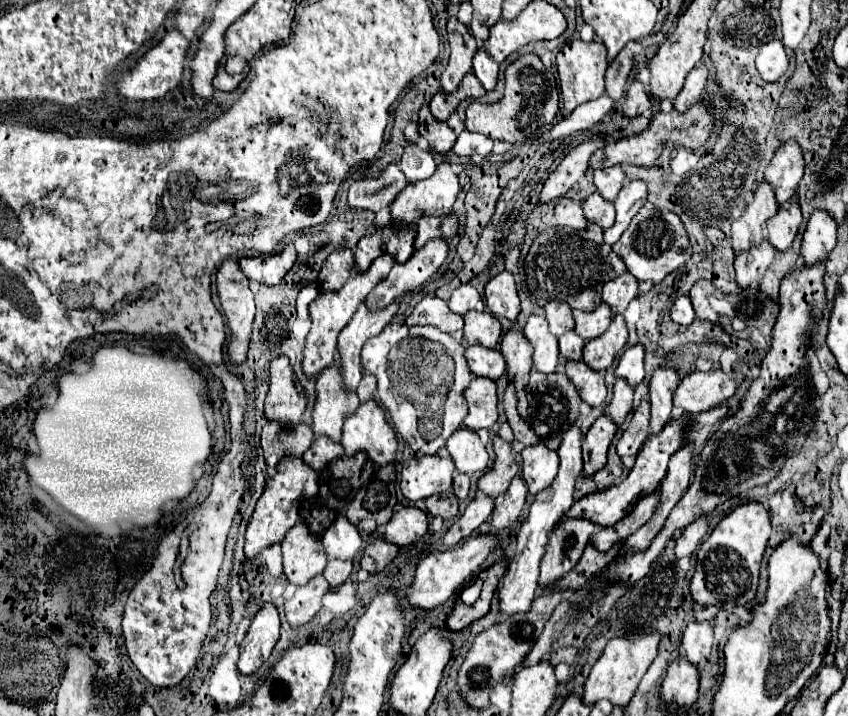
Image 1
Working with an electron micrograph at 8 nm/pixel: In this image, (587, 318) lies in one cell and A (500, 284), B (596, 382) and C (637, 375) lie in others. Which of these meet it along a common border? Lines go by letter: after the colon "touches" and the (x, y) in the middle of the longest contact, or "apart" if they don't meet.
A: apart
B: apart
C: apart

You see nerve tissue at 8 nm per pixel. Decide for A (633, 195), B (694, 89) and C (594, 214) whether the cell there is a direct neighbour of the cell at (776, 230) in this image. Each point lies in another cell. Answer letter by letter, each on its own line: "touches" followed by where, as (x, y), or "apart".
A: apart
B: apart
C: apart

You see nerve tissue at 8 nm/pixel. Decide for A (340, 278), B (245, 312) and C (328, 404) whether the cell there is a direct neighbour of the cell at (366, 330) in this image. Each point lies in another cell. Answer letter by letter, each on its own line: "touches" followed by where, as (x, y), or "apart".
A: apart
B: apart
C: touches (340, 382)

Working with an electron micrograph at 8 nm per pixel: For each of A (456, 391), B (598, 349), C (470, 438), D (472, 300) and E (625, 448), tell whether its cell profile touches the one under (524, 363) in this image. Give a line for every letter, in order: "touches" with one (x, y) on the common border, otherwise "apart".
A: apart
B: apart
C: apart
D: apart
E: apart

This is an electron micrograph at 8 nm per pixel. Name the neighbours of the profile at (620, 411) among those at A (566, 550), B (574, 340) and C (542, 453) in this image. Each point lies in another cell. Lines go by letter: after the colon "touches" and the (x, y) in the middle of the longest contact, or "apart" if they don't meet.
A: apart
B: apart
C: apart

